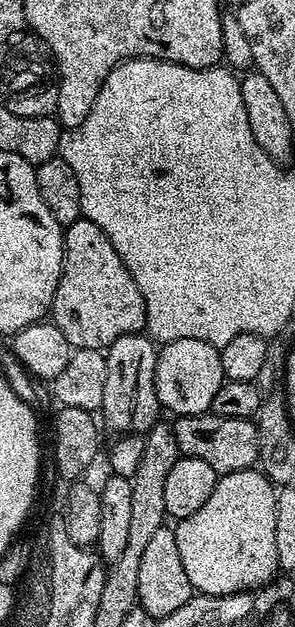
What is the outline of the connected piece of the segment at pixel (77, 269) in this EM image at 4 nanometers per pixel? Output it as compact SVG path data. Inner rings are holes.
M83 217L67 224L63 233L64 268L50 312L51 322L62 329L62 337L74 349L99 351L118 337L143 332L148 321L144 298L106 233Z

